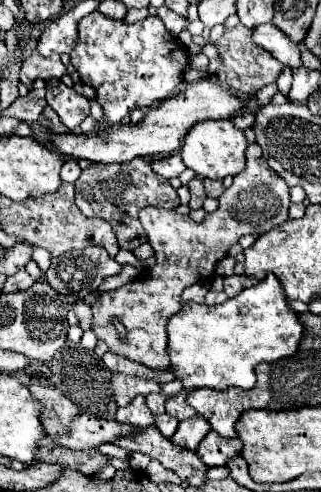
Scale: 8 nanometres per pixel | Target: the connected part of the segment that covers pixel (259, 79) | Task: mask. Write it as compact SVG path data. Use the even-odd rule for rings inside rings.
M239 24L237 28L227 28L225 34L213 44L223 60L221 68L217 70L217 78L221 82L225 82L227 86L245 92L245 94L255 94L257 90L261 90L263 86L271 84L277 80L277 76L283 72L281 62L277 62L267 50L263 50L261 46L257 46L253 42L253 32L249 28L245 28L243 24Z

